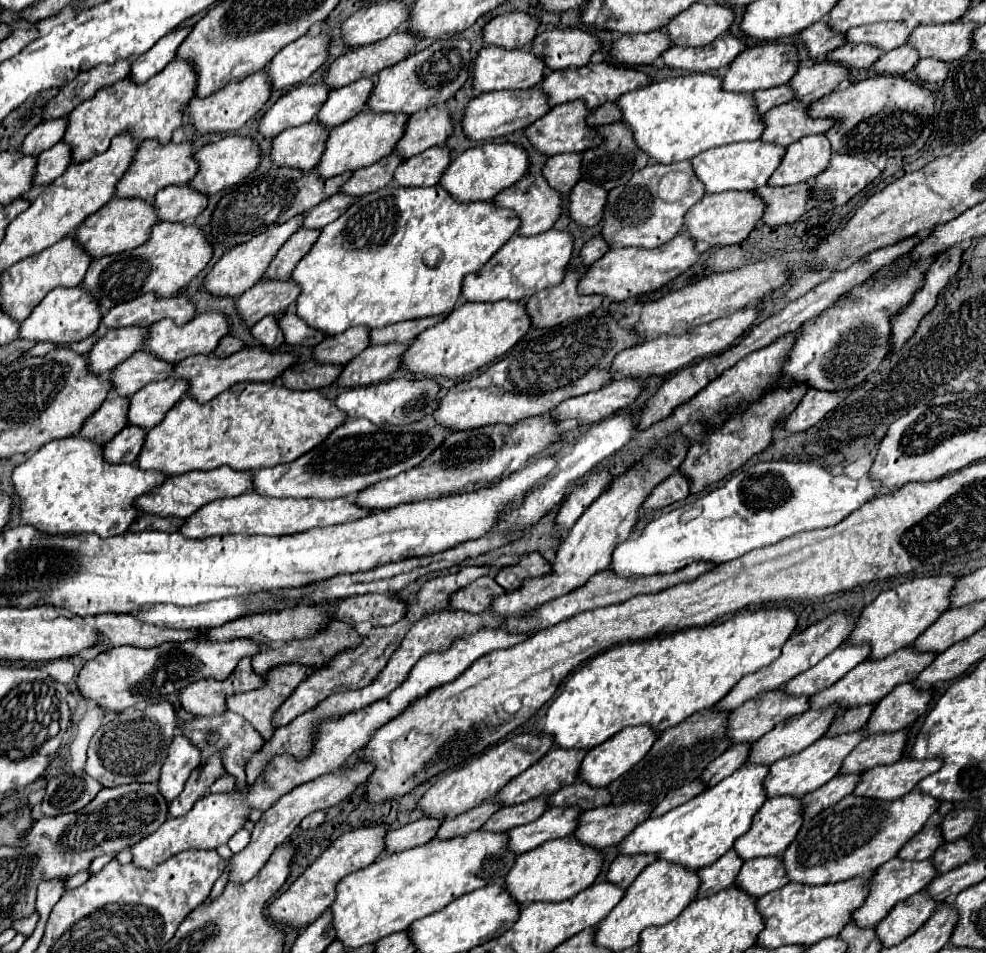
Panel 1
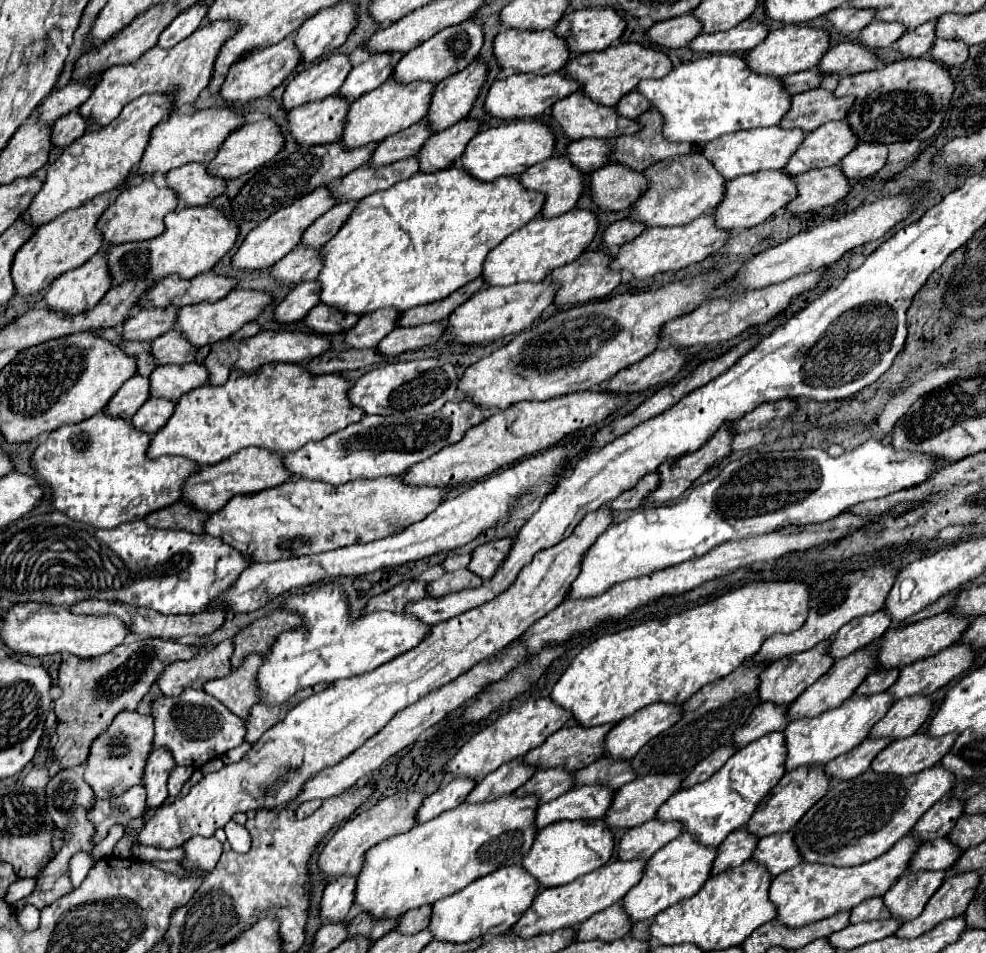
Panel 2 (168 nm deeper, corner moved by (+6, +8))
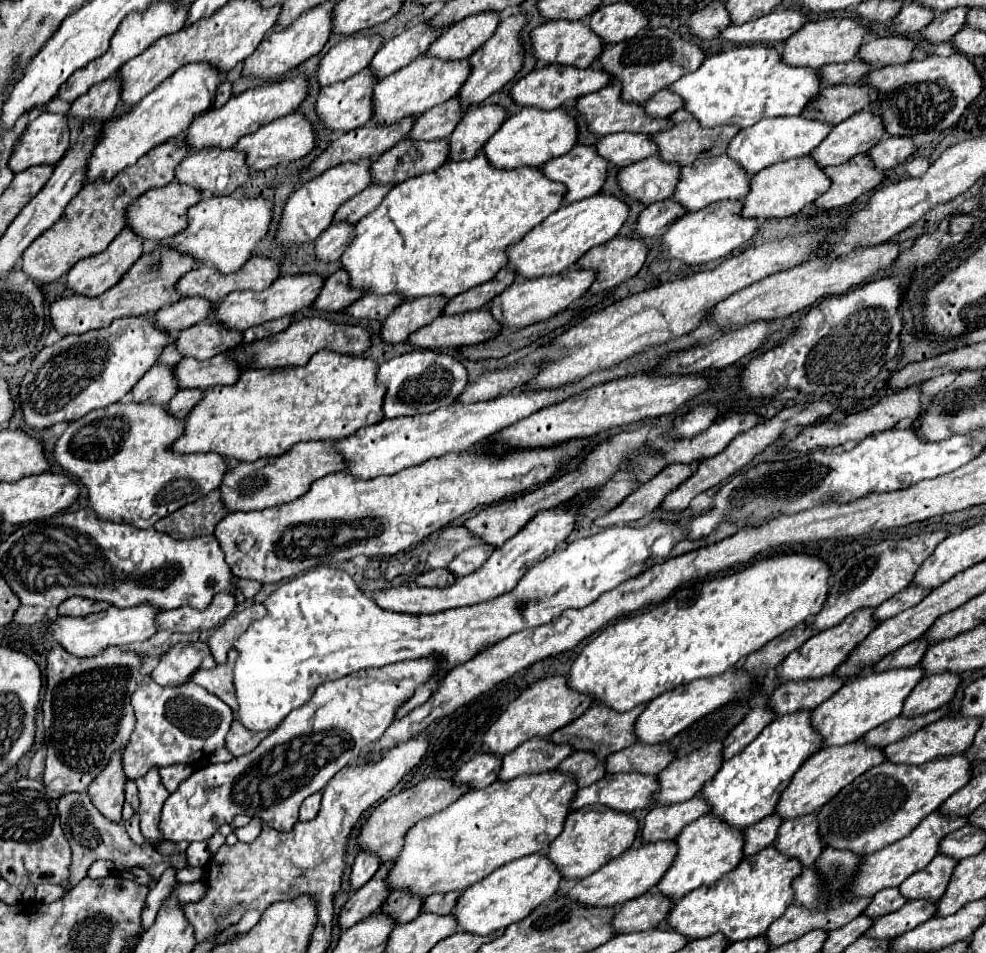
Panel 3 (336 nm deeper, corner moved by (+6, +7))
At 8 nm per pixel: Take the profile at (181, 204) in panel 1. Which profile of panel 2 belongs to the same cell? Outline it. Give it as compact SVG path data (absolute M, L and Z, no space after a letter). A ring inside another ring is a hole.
M188 163L168 171L166 183L178 193L180 207L208 205L226 193L226 179L212 177L204 163Z

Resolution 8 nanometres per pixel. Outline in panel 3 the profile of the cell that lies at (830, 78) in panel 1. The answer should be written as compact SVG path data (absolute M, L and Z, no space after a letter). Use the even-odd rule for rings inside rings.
M888 36L876 38L860 46L858 60L874 68L884 68L890 64L904 64L910 60L910 52L914 50L914 42L904 36Z

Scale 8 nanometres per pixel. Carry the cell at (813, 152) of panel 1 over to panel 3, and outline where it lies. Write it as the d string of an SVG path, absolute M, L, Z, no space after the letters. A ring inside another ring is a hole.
M862 110L836 124L832 132L820 142L820 146L810 152L810 156L820 168L844 164L856 154L864 154L882 136L884 126L880 126L880 118L872 118L872 112Z

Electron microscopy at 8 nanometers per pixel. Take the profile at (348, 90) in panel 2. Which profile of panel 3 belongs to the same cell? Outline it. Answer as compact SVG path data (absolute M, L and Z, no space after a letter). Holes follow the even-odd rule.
M422 20L420 24L404 30L402 34L394 36L392 40L388 40L374 54L374 58L368 64L368 70L372 70L372 76L376 80L382 80L382 78L394 74L396 70L408 66L418 56L422 56L428 50L428 46L440 36L440 32L442 32L440 28L430 28Z

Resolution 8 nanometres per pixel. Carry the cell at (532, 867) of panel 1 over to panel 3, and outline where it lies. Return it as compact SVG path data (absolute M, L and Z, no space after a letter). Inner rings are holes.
M588 806L584 810L576 810L566 816L562 834L550 844L546 856L556 862L554 866L566 880L582 880L596 870L600 870L604 864L608 864L612 858L616 858L620 852L626 852L630 844L636 838L638 822L628 814L616 814L612 810L600 810L594 806Z

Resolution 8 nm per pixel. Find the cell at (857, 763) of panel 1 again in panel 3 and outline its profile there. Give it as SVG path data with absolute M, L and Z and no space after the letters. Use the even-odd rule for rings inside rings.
M934 674L924 676L918 686L910 692L910 696L904 702L902 718L916 718L920 714L928 714L936 708L946 706L960 684L960 678L954 674Z

